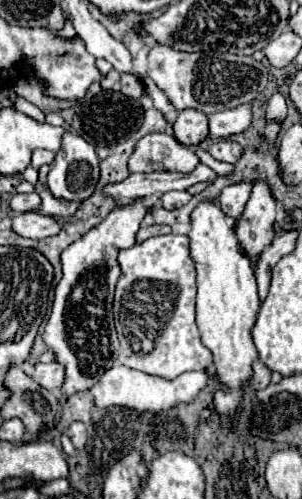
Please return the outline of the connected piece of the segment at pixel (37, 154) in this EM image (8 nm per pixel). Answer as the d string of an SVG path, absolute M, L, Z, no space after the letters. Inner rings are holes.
M35 150L33 152L31 166L39 170L43 164L53 164L53 160L55 160L55 154L53 152L49 152L49 150Z

